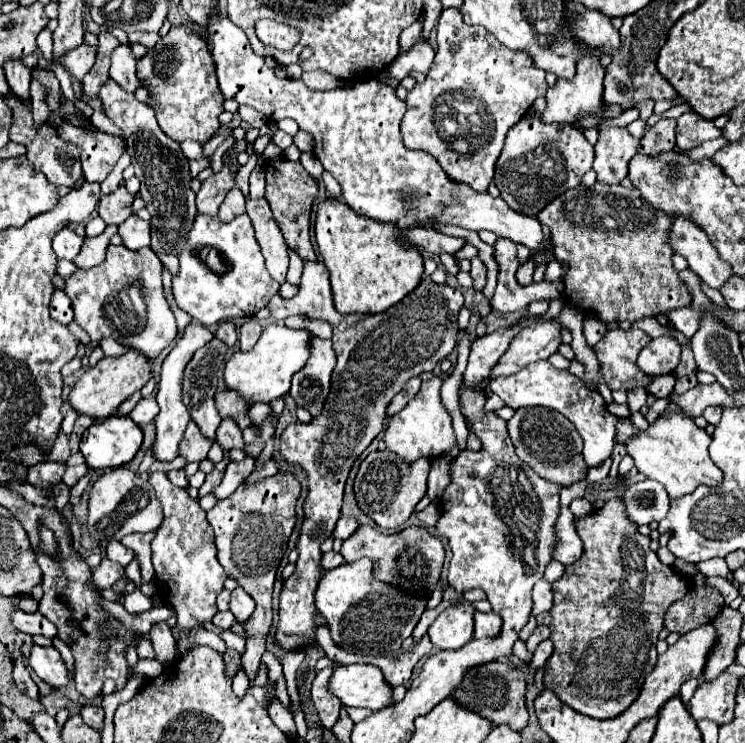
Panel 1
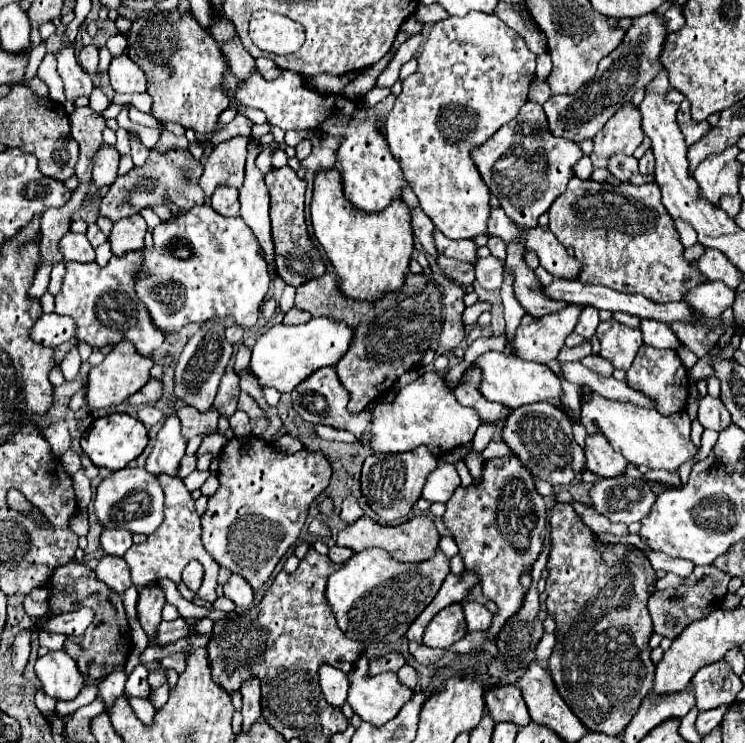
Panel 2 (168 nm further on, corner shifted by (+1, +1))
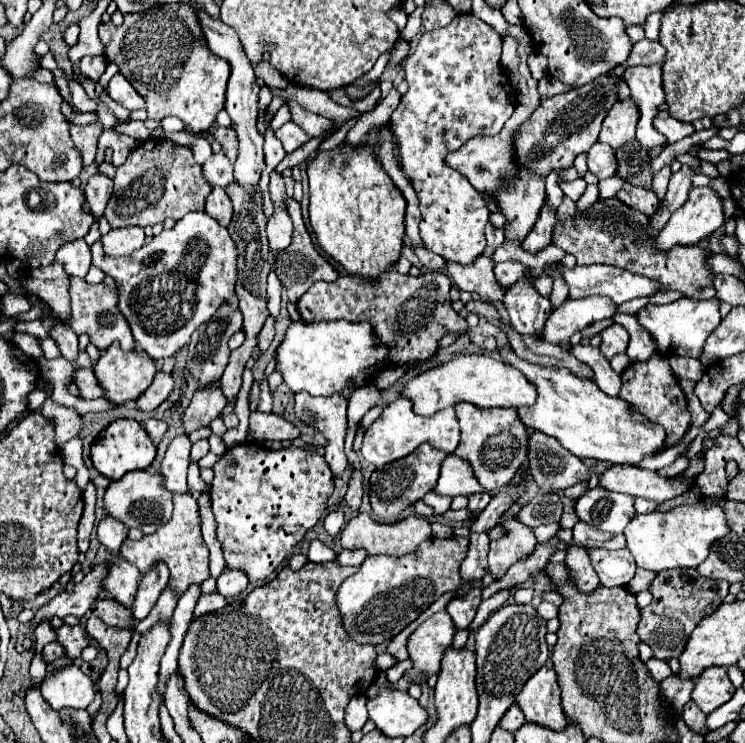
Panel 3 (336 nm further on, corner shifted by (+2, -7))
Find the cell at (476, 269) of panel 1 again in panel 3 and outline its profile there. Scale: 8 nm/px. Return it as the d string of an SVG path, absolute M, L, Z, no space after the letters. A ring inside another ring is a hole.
M501 262L495 264L495 278L499 282L501 288L511 286L511 282L515 282L515 278L519 278L519 274L523 274L523 270L527 270L521 262Z

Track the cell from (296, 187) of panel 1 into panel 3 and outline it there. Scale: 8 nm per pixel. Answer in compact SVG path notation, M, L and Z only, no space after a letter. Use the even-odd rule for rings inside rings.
M285 198L285 208L293 220L293 240L291 244L277 254L277 260L275 260L275 272L281 280L281 284L287 288L287 296L289 300L295 304L315 282L319 280L325 280L325 282L333 282L337 278L337 272L335 268L315 250L313 242L311 242L311 236L307 234L305 230L305 224L303 224L303 218L301 218L301 206L295 198Z

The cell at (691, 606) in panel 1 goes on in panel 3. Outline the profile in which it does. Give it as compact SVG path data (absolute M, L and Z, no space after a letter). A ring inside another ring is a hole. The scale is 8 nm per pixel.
M665 570L657 574L649 590L653 594L653 602L647 608L643 608L637 634L645 644L651 646L655 658L669 660L669 658L679 658L677 652L685 648L687 638L697 626L697 622L711 608L723 604L725 596L729 594L729 584L715 582L713 578L705 578L697 574L697 570Z

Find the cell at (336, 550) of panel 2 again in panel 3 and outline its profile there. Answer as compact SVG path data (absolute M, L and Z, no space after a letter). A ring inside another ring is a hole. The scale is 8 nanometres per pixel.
M341 550L337 554L337 562L339 566L361 566L365 556L367 556L365 550Z

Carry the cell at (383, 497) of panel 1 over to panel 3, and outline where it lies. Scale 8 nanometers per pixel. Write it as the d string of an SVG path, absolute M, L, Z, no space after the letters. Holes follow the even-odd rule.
M421 444L413 454L405 456L401 460L389 462L383 468L377 468L369 480L369 500L371 500L371 508L373 508L375 518L383 524L397 522L405 508L413 506L429 490L435 488L443 458L445 458L445 454L441 450L435 450L429 444Z

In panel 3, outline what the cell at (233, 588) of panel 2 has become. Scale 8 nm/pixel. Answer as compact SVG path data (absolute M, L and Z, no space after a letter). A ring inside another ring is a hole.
M225 568L225 572L217 578L217 590L221 596L225 596L229 602L235 602L237 598L241 598L241 594L245 592L249 584L247 574L243 574L241 570L231 570Z

